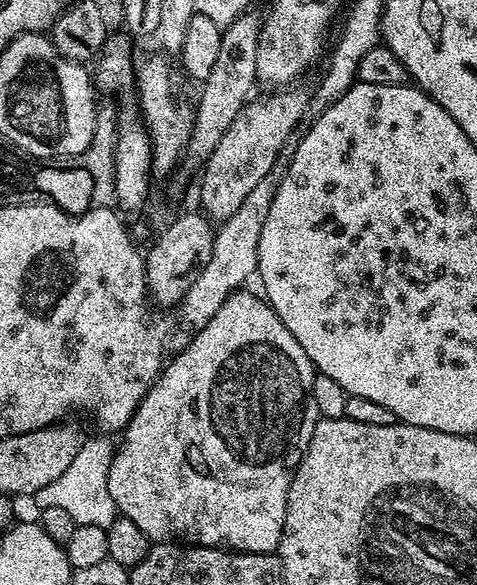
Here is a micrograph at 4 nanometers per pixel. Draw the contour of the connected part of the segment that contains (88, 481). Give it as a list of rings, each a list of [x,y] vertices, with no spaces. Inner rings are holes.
[[[97,434],[94,440],[93,437],[86,439],[79,454],[75,454],[75,459],[71,461],[71,466],[67,466],[67,471],[60,478],[55,478],[55,482],[43,486],[43,490],[35,494],[36,507],[42,509],[47,506],[60,506],[62,510],[67,510],[67,514],[71,514],[71,518],[75,518],[77,525],[109,528],[111,522],[119,515],[115,502],[111,498],[111,490],[107,486],[115,451],[114,441],[112,444],[109,440],[112,439],[105,434]]]

